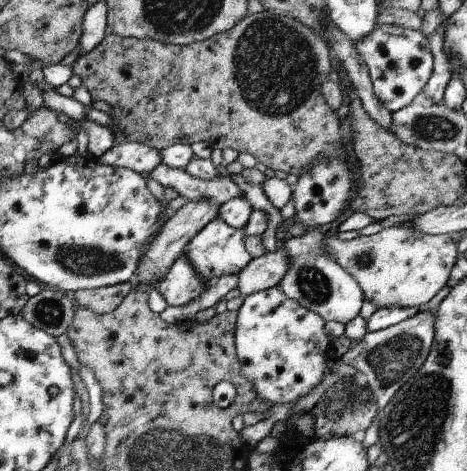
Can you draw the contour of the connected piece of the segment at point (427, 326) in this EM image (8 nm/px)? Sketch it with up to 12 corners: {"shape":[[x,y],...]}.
{"shape":[[435,308],[366,332],[339,359],[376,403],[364,449],[378,443],[378,413],[420,369]]}

